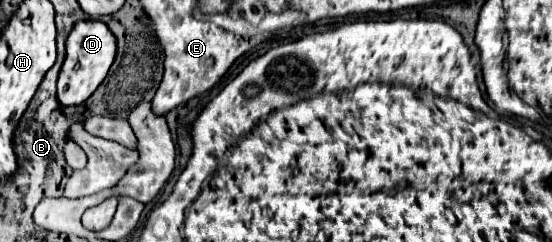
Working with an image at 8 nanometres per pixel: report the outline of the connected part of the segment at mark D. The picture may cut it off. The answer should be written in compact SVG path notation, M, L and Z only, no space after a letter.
M79 21L67 35L67 55L57 77L57 101L65 107L81 105L105 79L113 59L115 59L115 37L109 27L101 21Z

